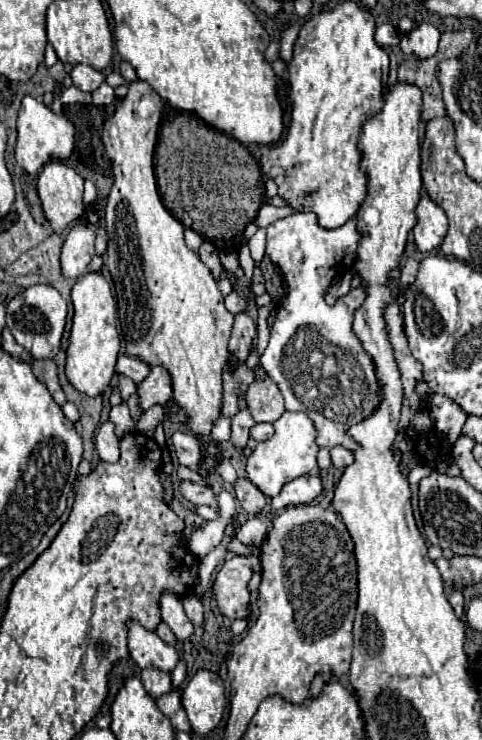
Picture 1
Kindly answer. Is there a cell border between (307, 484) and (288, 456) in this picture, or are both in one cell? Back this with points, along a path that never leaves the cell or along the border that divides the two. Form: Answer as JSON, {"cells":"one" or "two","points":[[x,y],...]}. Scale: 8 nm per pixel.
{"cells":"two","points":[[272,498],[280,494],[282,487],[284,487],[286,483],[289,483],[290,481],[297,479],[298,477],[302,477],[302,475],[321,475]]}

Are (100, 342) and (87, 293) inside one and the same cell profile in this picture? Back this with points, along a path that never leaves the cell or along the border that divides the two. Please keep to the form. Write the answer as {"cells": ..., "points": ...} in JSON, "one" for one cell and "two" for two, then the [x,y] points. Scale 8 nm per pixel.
{"cells":"one","points":[[92,319]]}

